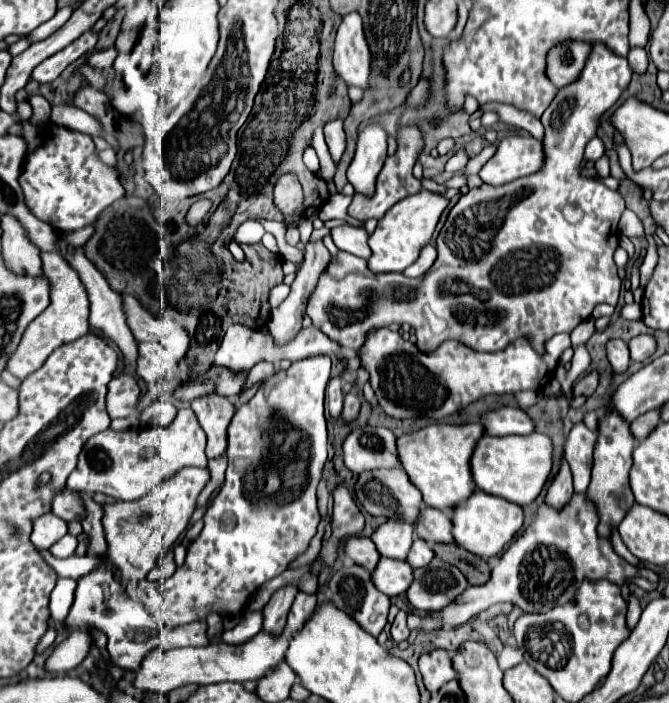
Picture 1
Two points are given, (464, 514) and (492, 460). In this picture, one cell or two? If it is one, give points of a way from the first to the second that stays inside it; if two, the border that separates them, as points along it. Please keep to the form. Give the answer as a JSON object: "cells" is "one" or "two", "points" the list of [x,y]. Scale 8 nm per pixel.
{"cells":"two","points":[[478,488],[481,491],[488,493],[489,495],[496,495],[497,497],[502,497],[511,501],[511,503],[516,503],[517,505],[522,506]]}

